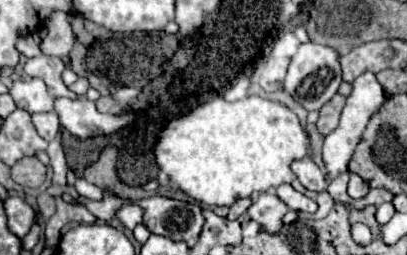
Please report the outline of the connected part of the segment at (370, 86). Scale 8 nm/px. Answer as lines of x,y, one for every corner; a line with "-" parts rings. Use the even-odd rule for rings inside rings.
363,73
355,79
353,91
347,97
347,103
345,103
343,113
341,113
341,121
339,121
337,129
325,137
325,143
323,143
323,149
325,149
323,151
323,163
325,163
325,179
327,181
333,181
339,173
347,171
347,157
353,155
355,145
359,143
359,137
369,123
369,117
383,105
383,101
385,101
385,91
381,89
381,85
373,73
-
343,151
347,153
347,157
343,157

